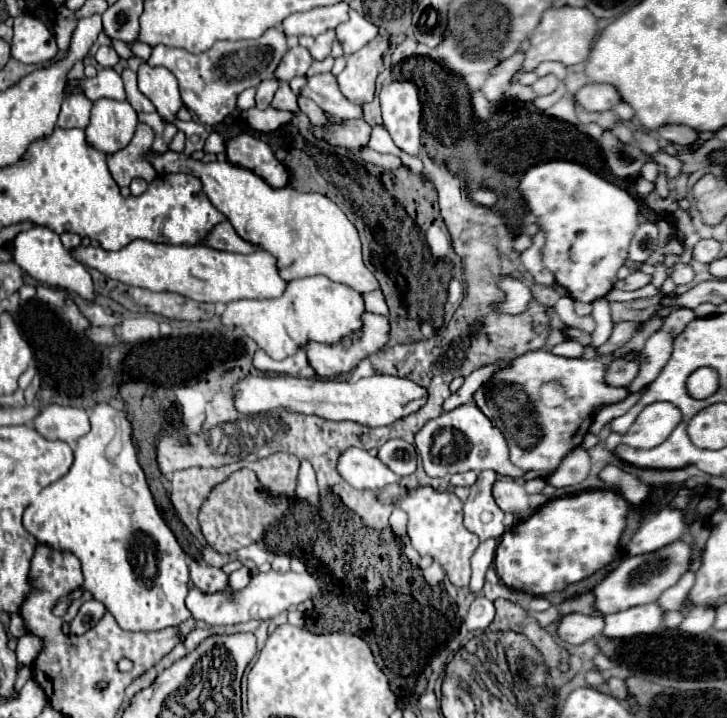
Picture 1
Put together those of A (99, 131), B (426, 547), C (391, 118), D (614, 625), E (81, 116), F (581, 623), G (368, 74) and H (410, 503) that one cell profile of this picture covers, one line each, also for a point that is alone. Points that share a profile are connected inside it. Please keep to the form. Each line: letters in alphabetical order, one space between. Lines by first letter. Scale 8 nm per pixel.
A
B H
C
D
E
F
G

